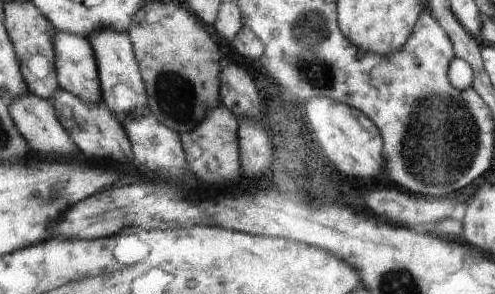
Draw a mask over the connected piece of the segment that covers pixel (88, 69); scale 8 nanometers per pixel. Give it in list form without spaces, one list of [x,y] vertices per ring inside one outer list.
[[[56,31],[54,37],[57,80],[62,90],[72,92],[80,99],[98,102],[100,82],[96,69],[95,51],[86,37]]]

